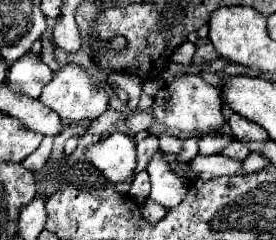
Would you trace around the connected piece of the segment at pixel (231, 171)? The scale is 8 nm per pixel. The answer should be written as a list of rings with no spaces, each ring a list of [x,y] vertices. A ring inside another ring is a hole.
[[[222,154],[216,156],[196,156],[190,162],[190,178],[218,178],[218,176],[240,176],[242,174],[242,160],[234,160]]]

